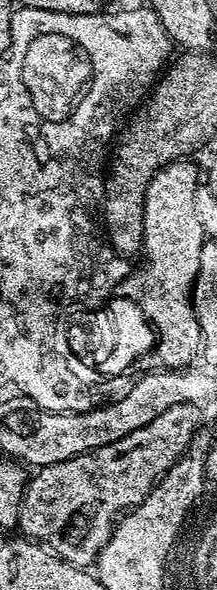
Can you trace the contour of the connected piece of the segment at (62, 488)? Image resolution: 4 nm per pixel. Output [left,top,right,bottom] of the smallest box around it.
[18,405,199,569]

